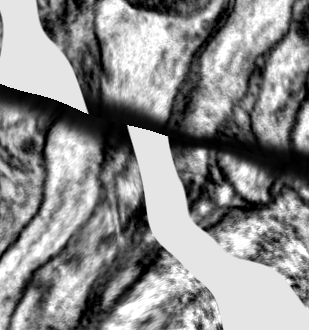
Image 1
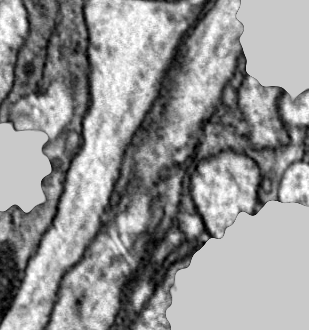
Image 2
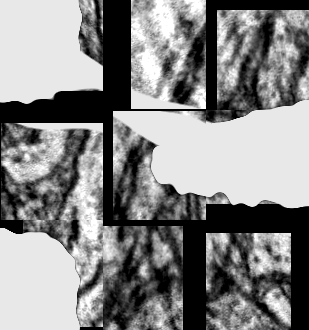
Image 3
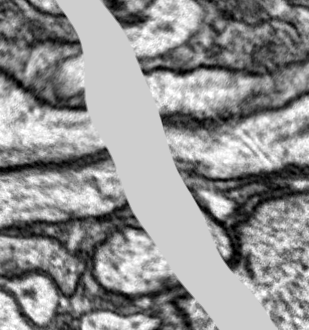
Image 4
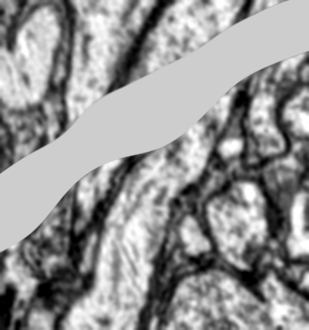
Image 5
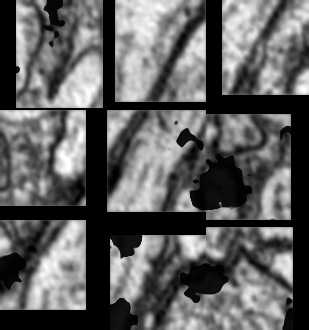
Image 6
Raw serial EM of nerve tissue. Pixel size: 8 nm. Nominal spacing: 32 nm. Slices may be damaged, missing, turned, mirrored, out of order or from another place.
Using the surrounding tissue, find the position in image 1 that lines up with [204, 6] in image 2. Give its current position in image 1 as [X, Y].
[216, 22]

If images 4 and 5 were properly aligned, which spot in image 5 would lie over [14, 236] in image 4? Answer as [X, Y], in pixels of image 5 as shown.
[258, 81]

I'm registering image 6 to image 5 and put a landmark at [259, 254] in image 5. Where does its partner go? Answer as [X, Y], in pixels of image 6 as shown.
[232, 239]

